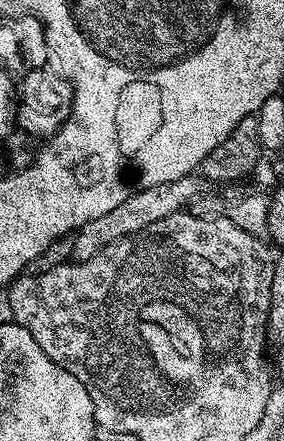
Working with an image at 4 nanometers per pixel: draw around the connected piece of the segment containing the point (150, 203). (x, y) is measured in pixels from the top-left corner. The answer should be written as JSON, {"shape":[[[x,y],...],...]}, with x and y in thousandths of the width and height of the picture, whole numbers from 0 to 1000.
{"shape":[[[669,397],[644,406],[616,406],[602,415],[560,415],[560,424],[518,424],[504,433],[475,433],[461,451],[433,451],[419,469],[377,478],[377,488],[349,488],[349,497],[320,497],[320,506],[292,506],[292,515],[264,531],[264,569],[257,583],[275,592],[303,592],[335,580],[363,560],[405,551],[419,542],[447,542],[518,515],[532,506],[560,506],[560,497],[588,497],[588,488],[641,481],[651,465],[697,444],[690,399]]]}

